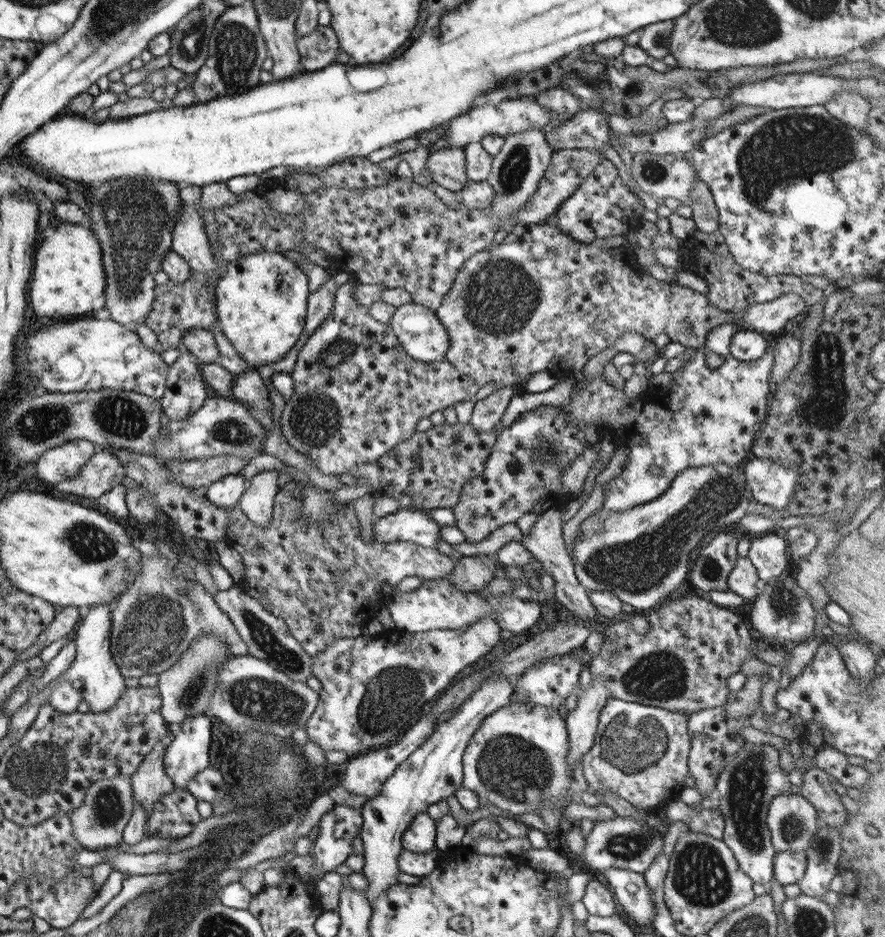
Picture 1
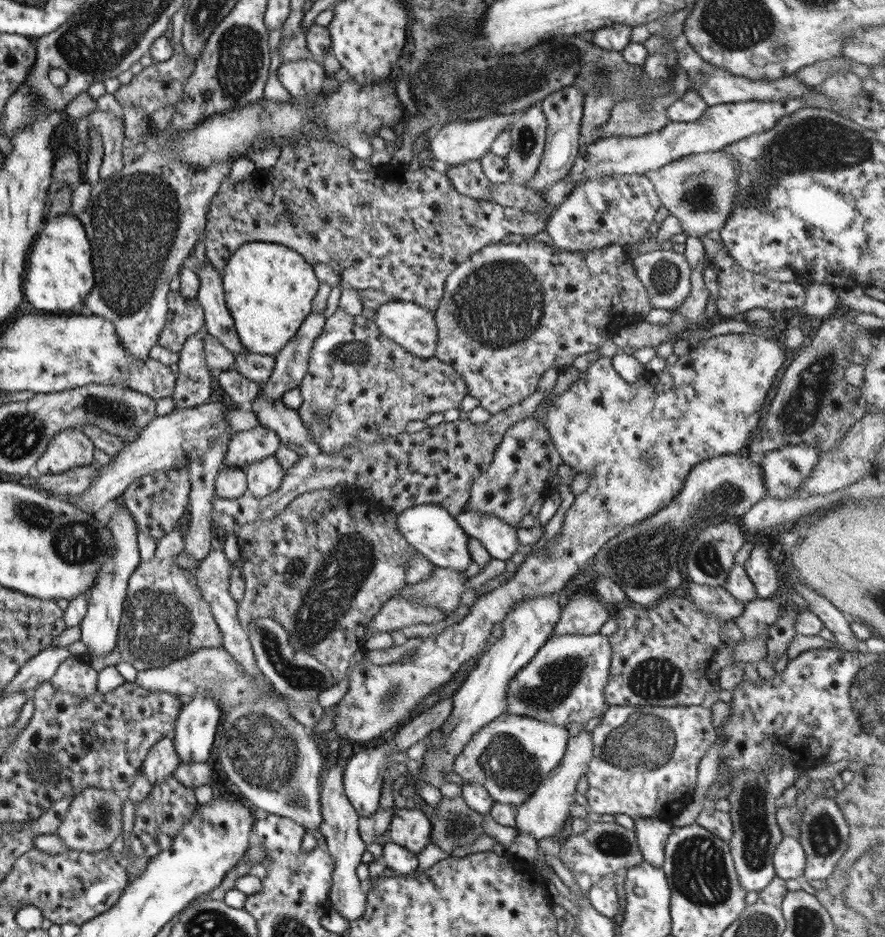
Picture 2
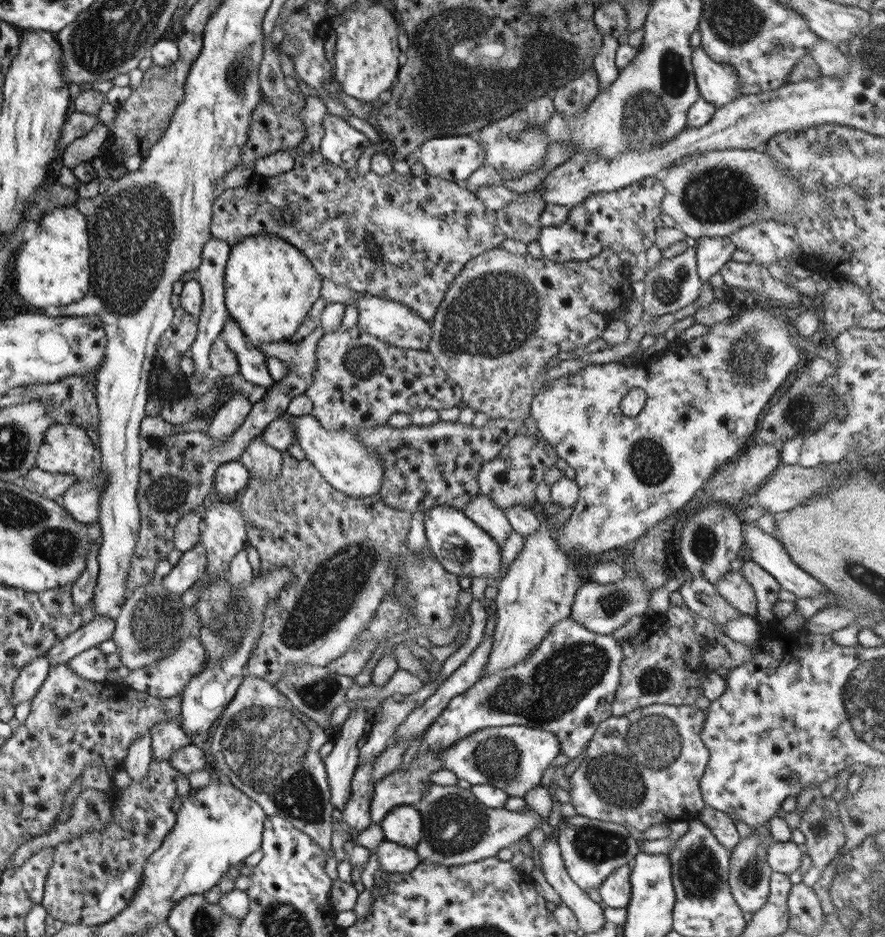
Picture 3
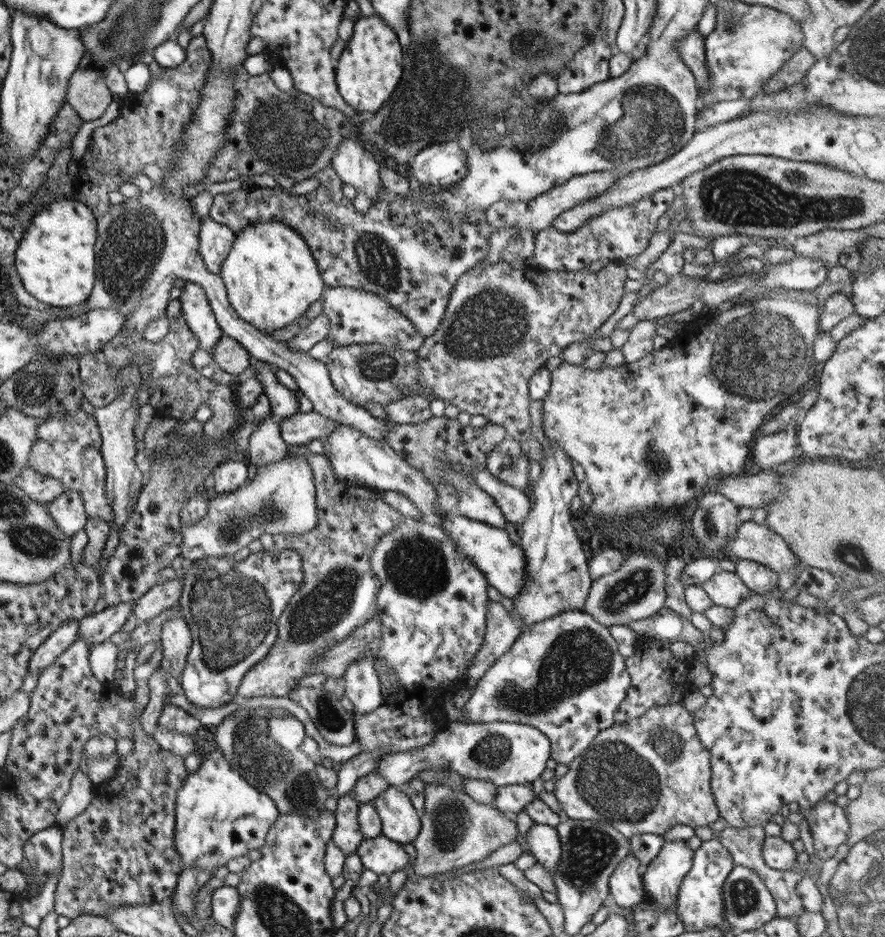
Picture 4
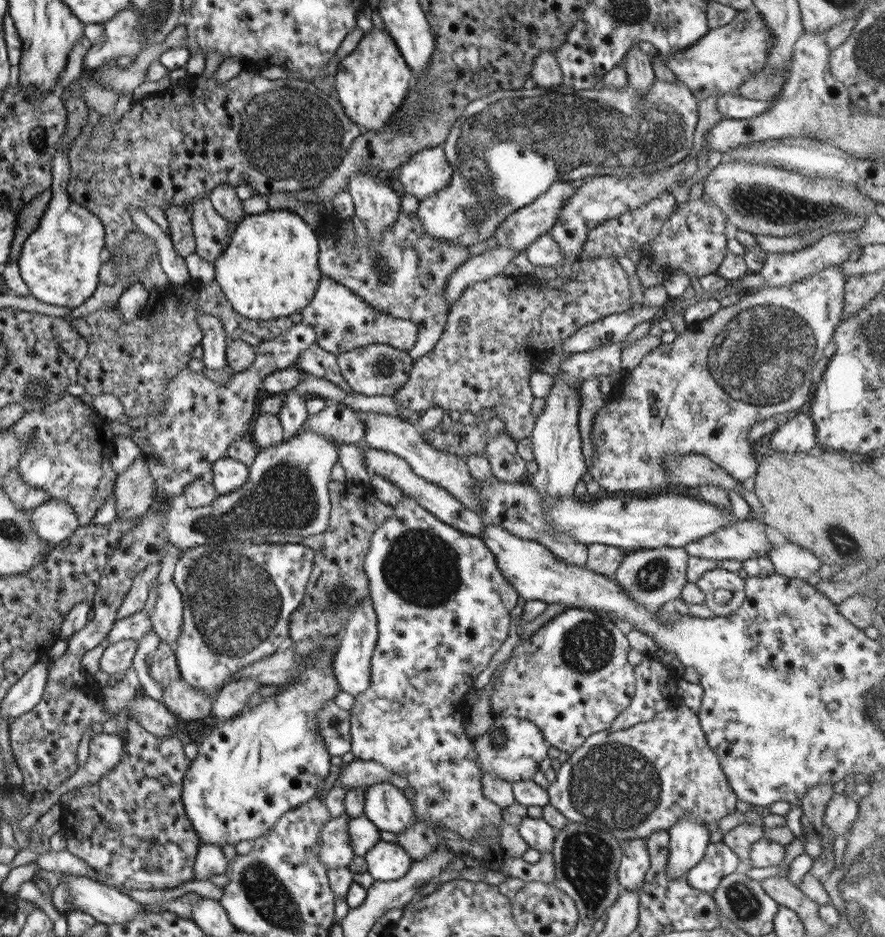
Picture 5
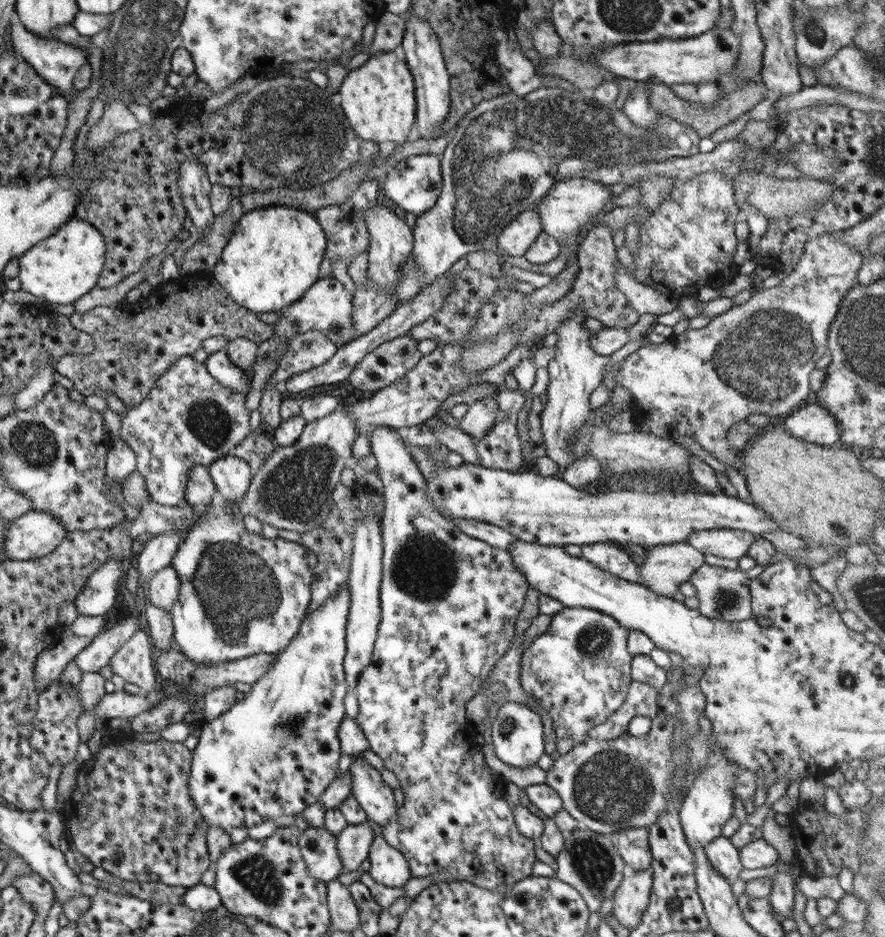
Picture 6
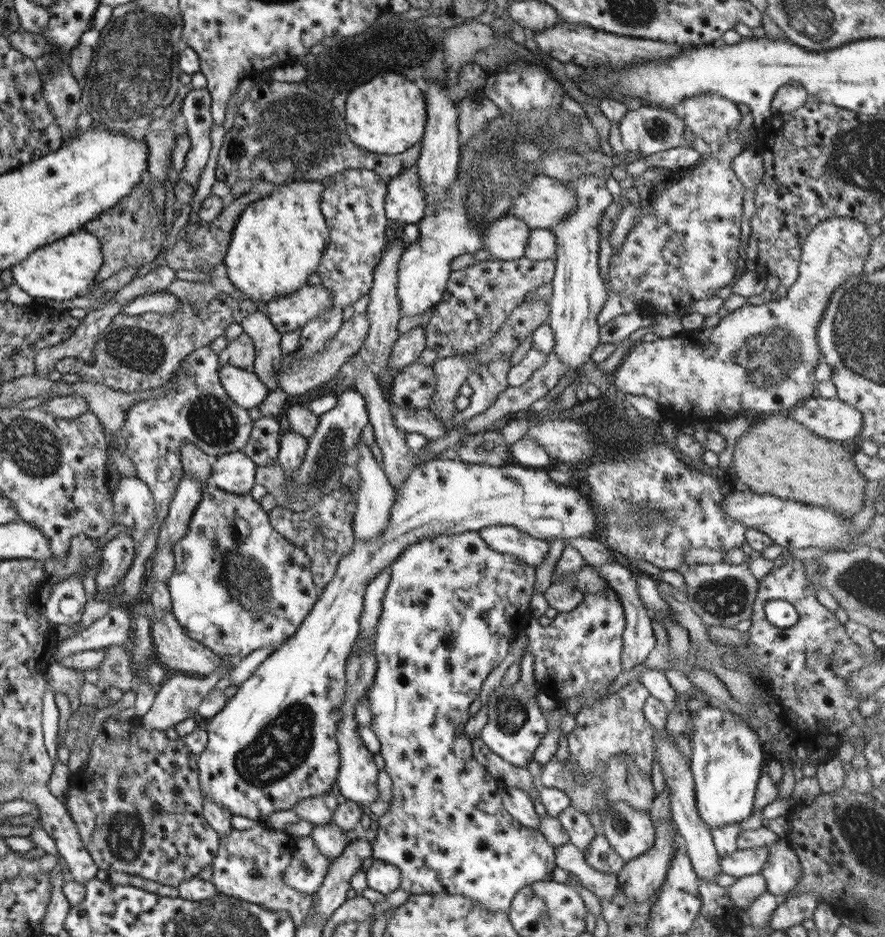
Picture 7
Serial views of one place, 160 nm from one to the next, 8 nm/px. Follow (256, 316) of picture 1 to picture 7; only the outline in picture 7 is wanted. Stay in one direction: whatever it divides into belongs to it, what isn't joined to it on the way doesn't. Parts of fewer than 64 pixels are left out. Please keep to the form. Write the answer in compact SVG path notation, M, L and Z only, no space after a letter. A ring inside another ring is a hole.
M287 182L278 185L278 189L259 200L250 202L235 221L230 243L222 259L226 276L235 290L241 292L252 302L267 302L278 296L285 296L307 285L307 278L316 272L319 261L330 238L328 226L320 211L320 194L324 186L322 182Z

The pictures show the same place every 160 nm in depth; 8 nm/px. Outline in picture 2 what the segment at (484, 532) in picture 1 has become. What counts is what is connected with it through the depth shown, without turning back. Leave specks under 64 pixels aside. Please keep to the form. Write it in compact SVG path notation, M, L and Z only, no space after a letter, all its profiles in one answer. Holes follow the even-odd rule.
M525 417L505 430L489 467L477 476L470 487L466 510L489 514L489 517L515 527L537 500L544 500L551 494L548 481L561 464L555 445L543 426L543 419Z

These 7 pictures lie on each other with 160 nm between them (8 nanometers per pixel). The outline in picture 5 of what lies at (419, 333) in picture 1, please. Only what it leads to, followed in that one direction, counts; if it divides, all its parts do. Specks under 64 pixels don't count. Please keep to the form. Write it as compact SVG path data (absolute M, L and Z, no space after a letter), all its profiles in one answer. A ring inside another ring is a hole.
M323 276L319 279L311 300L299 314L302 316L300 322L313 329L316 345L335 354L352 348L358 349L366 344L388 344L397 350L408 352L416 341L417 327L414 322L377 312L345 286Z

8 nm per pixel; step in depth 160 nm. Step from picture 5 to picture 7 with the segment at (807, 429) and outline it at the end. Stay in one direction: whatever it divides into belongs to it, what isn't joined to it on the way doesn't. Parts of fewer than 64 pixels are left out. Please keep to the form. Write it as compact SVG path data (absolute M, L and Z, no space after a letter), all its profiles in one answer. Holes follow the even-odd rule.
M811 396L793 407L790 414L809 432L835 442L858 437L862 425L860 412L835 397Z

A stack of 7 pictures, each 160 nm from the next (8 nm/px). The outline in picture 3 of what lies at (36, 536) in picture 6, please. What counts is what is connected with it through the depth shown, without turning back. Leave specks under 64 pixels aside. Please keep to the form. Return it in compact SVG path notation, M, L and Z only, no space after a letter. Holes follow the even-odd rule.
M100 471L97 472L97 476L93 476L87 482L76 482L71 485L58 499L58 503L65 509L68 516L71 516L71 520L85 525L93 523L98 518L97 502L101 497L103 485L105 485L105 478Z

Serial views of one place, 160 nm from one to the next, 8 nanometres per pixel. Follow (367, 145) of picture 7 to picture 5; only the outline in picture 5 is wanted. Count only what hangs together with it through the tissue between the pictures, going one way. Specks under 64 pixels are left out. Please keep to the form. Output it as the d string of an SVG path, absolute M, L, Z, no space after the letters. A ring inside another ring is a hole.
M373 26L362 35L353 52L338 62L333 78L334 92L347 118L365 130L380 132L403 104L413 74L390 36Z

